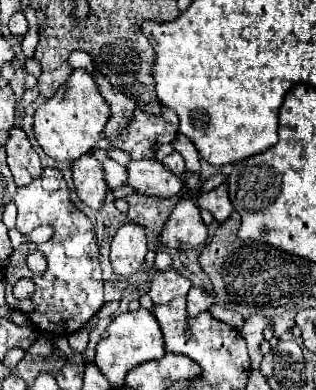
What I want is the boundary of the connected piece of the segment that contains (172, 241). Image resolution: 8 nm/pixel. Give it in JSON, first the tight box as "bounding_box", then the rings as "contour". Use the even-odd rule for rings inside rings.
{"bounding_box":[160,194,208,248],"contour":[[[182,194],[178,204],[172,208],[170,218],[162,230],[160,240],[170,248],[196,248],[206,240],[208,228],[200,218],[200,210],[190,194]]]}

